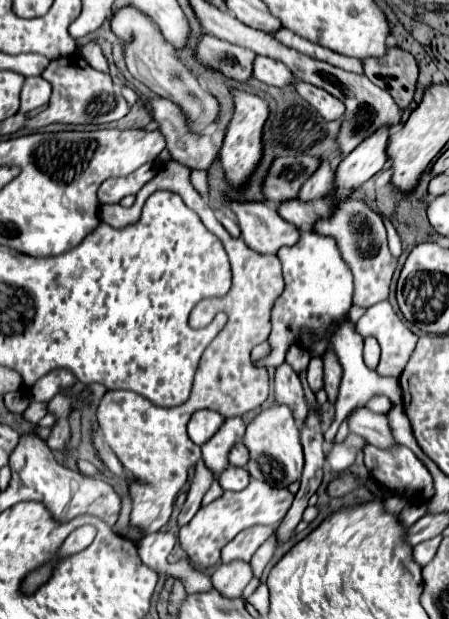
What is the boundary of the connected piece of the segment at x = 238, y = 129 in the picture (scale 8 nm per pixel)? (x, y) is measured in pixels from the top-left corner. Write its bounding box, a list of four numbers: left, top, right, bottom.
[221,91,269,187]

